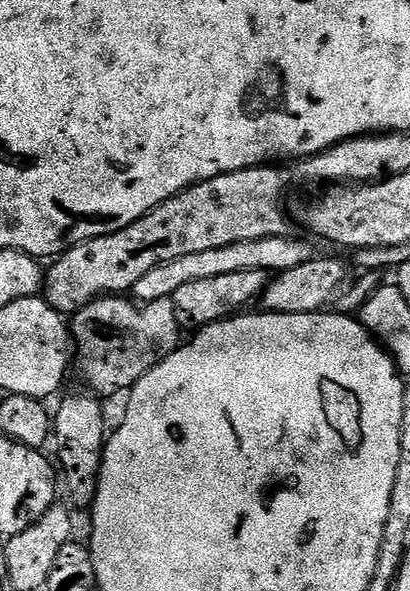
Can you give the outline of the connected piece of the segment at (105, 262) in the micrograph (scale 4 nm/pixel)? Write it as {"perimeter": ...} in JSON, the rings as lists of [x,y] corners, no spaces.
{"perimeter":[[[280,165],[251,167],[195,183],[179,195],[162,201],[138,221],[126,225],[126,229],[111,231],[108,235],[74,245],[69,251],[55,256],[50,263],[52,268],[44,271],[42,298],[63,317],[71,317],[103,296],[131,292],[132,286],[146,273],[150,273],[154,265],[174,261],[174,257],[203,253],[206,249],[222,249],[222,245],[234,245],[238,241],[258,241],[262,237],[288,235],[290,229],[288,215],[284,212],[284,194],[292,183],[292,175],[282,168]]]}

